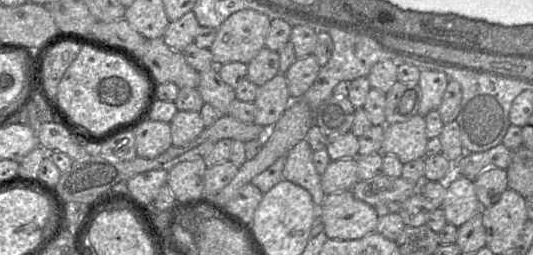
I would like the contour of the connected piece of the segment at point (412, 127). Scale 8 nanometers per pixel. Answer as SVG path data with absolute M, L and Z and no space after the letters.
M416 115L408 121L385 126L381 153L395 156L405 165L425 158L428 140L426 120L424 116Z

